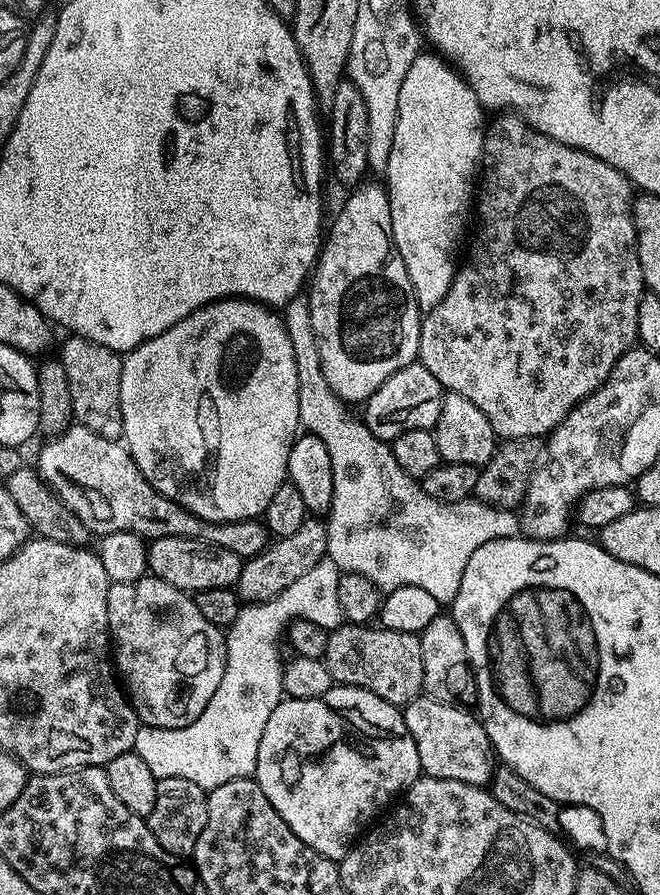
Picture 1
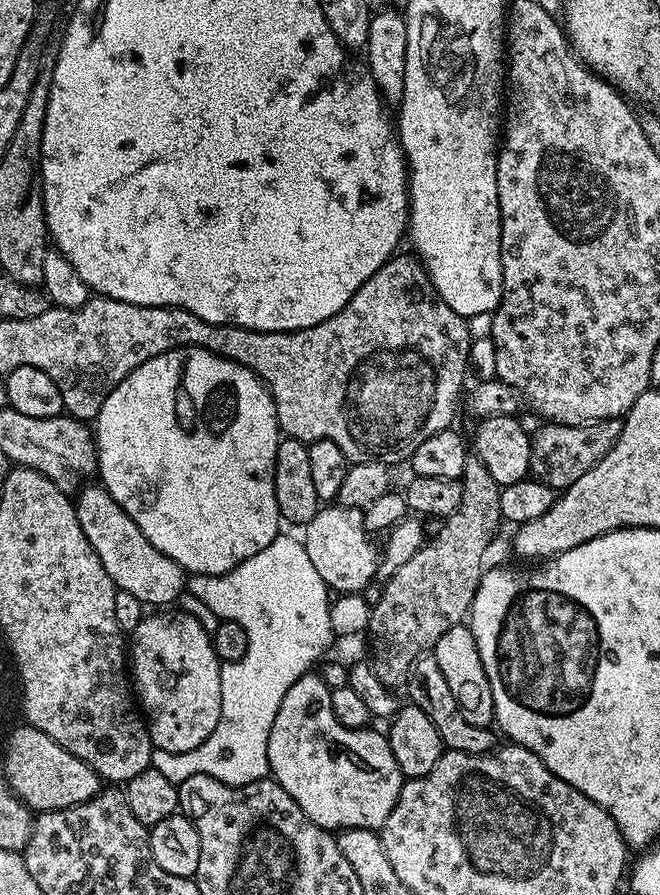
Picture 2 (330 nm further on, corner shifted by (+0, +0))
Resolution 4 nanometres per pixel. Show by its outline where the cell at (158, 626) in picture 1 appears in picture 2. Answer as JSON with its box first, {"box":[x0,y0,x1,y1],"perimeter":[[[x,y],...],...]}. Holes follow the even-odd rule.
{"box":[130,610,222,752],"perimeter":[[[160,610],[157,611],[160,612],[157,616],[152,616],[152,614],[145,615],[144,620],[138,622],[138,626],[130,634],[130,676],[134,681],[134,692],[138,697],[139,707],[146,717],[153,749],[161,752],[185,752],[186,750],[194,750],[198,746],[202,746],[202,742],[206,742],[206,738],[210,738],[210,733],[213,732],[214,726],[218,726],[218,718],[222,714],[222,678],[220,677],[222,661],[216,656],[209,629],[204,629],[194,617],[187,616],[184,612],[172,611],[176,610]]]}

